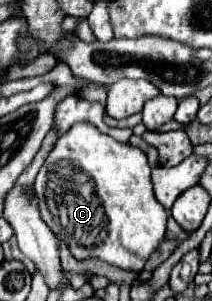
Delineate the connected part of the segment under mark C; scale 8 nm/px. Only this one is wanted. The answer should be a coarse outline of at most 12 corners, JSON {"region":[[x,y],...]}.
{"region":[[77,122],[35,178],[79,260],[141,272],[167,232],[147,156]]}

